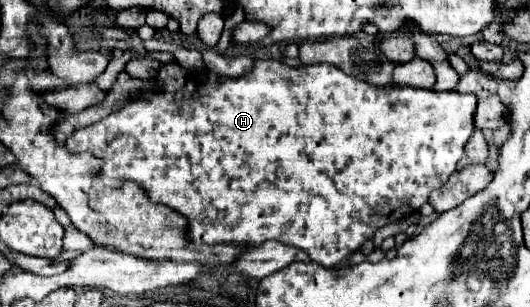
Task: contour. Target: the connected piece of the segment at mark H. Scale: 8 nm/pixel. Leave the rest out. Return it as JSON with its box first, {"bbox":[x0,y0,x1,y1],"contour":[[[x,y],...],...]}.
{"bbox":[66,60,478,266],"contour":[[[256,60],[256,66],[250,74],[240,78],[226,78],[214,72],[202,70],[190,74],[184,88],[178,92],[154,92],[148,100],[134,100],[122,106],[118,112],[110,114],[108,118],[76,130],[68,140],[66,146],[72,152],[92,152],[96,158],[104,160],[100,178],[106,186],[118,186],[120,180],[136,180],[140,182],[152,202],[160,202],[172,206],[180,214],[184,214],[190,222],[188,236],[194,242],[204,244],[220,244],[220,242],[250,242],[262,244],[266,240],[278,240],[282,244],[290,244],[302,248],[310,260],[322,266],[336,266],[346,260],[354,250],[362,246],[364,240],[372,238],[378,228],[388,222],[400,220],[406,214],[420,210],[422,204],[428,202],[432,190],[440,188],[448,176],[456,170],[460,156],[464,154],[464,146],[468,136],[474,134],[474,112],[476,112],[478,98],[474,94],[460,94],[456,90],[450,92],[436,92],[436,90],[420,90],[410,86],[388,86],[378,88],[368,82],[356,80],[344,74],[340,68],[332,64],[312,64],[312,66],[288,66],[276,60]]]}

